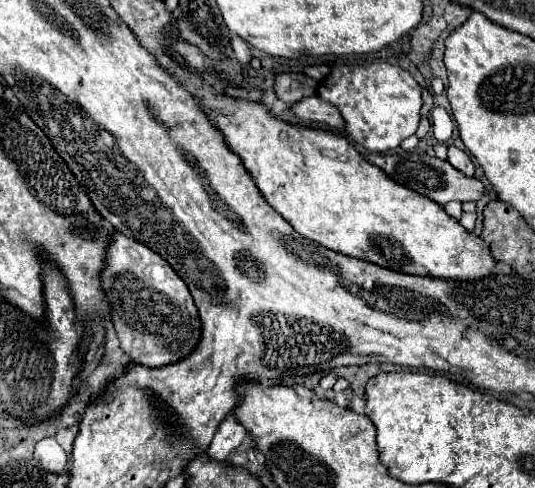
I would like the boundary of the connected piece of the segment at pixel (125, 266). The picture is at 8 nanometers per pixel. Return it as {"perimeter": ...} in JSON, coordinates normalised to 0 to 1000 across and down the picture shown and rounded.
{"perimeter":[[[224,475],[206,480],[194,537],[187,574],[206,627],[206,660],[243,738],[273,754],[299,754],[359,725],[374,701],[378,660],[355,594],[321,545],[299,520]]]}

